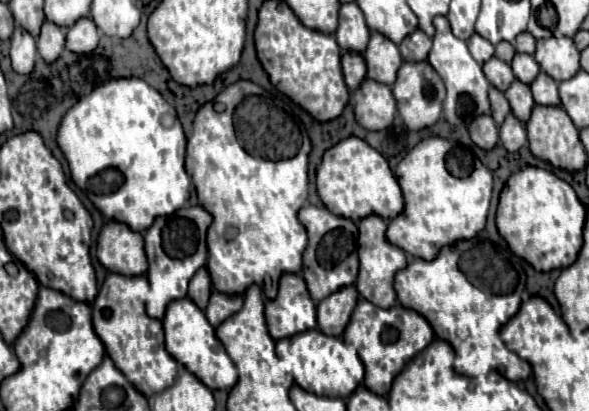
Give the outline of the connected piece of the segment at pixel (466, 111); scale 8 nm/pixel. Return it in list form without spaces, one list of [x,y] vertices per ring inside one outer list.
[[[435,17],[433,25],[437,29],[437,33],[433,35],[433,47],[429,51],[427,61],[433,65],[433,69],[439,73],[439,77],[443,79],[445,87],[447,87],[447,97],[443,103],[443,115],[447,119],[449,125],[469,125],[473,119],[487,115],[491,111],[489,107],[489,81],[481,69],[481,65],[471,57],[467,43],[457,39],[451,33],[449,21],[447,17]]]

